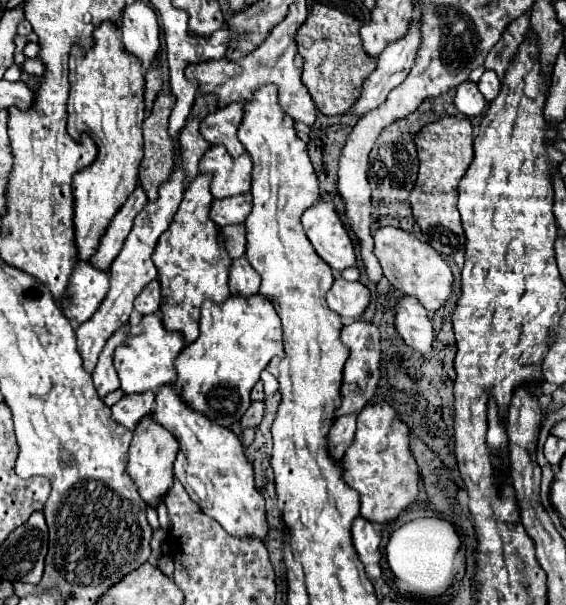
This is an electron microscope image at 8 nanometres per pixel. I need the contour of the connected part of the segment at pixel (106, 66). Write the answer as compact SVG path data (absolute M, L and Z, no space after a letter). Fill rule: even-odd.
M105 21L93 31L91 49L83 51L83 47L77 47L77 45L71 47L69 83L71 83L71 93L67 101L67 113L69 113L67 131L75 141L79 141L83 135L89 135L99 149L95 161L89 167L81 169L77 175L73 175L73 197L75 197L73 221L75 221L77 251L79 251L79 259L89 259L97 249L97 253L91 259L93 263L97 263L97 267L107 271L109 263L113 263L115 255L121 251L125 237L133 227L133 219L147 203L145 189L141 187L141 183L137 185L137 173L139 173L139 163L143 155L141 123L145 115L149 115L157 95L161 93L161 85L163 85L161 59L157 57L151 63L143 79L141 61L133 53L129 53L121 43L119 27L111 21ZM143 87L145 87L145 105L143 105Z

